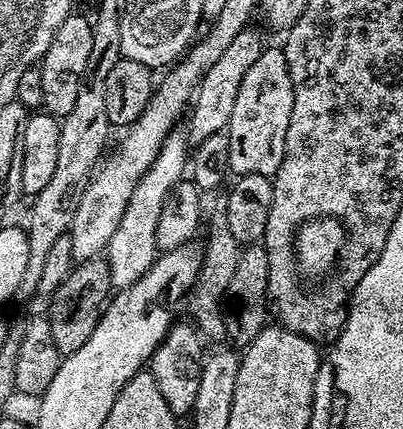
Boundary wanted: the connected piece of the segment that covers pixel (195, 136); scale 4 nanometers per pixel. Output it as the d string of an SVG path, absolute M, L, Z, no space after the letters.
M250 26L244 28L239 34L235 34L231 46L227 46L227 50L223 50L223 54L217 59L215 66L211 66L211 70L207 70L207 74L203 74L191 101L191 111L187 116L187 121L189 120L187 140L190 145L198 146L216 132L224 133L228 129L231 110L235 106L235 97L239 95L239 85L243 83L243 74L247 74L247 70L251 70L251 65L258 60L259 54L263 51L261 36L255 28Z

